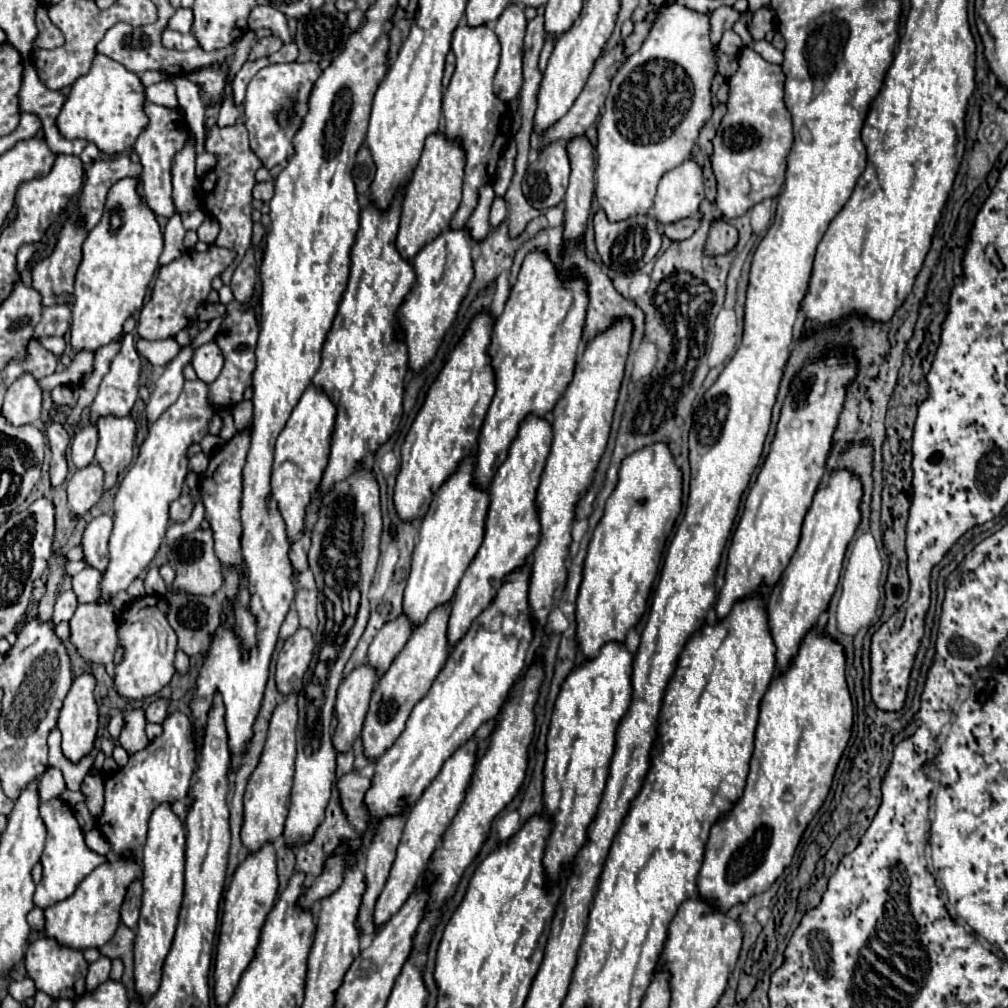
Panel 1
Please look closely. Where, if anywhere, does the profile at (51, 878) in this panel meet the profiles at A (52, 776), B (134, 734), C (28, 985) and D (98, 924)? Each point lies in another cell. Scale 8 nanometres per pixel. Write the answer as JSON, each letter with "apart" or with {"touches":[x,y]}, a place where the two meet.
{"A":{"touches":[48,800]},"B":"apart","C":"apart","D":{"touches":[76,886]}}

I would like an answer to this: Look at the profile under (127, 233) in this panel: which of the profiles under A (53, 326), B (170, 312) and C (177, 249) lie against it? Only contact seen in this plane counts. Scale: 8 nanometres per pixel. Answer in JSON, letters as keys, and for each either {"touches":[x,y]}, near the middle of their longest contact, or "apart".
{"A":{"touches":[71,318]},"B":{"touches":[142,306]},"C":{"touches":[162,250]}}

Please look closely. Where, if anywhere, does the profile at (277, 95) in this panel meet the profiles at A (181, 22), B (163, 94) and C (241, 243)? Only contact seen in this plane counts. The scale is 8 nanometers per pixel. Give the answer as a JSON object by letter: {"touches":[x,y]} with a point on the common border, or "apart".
{"A":"apart","B":"apart","C":{"touches":[249,144]}}

